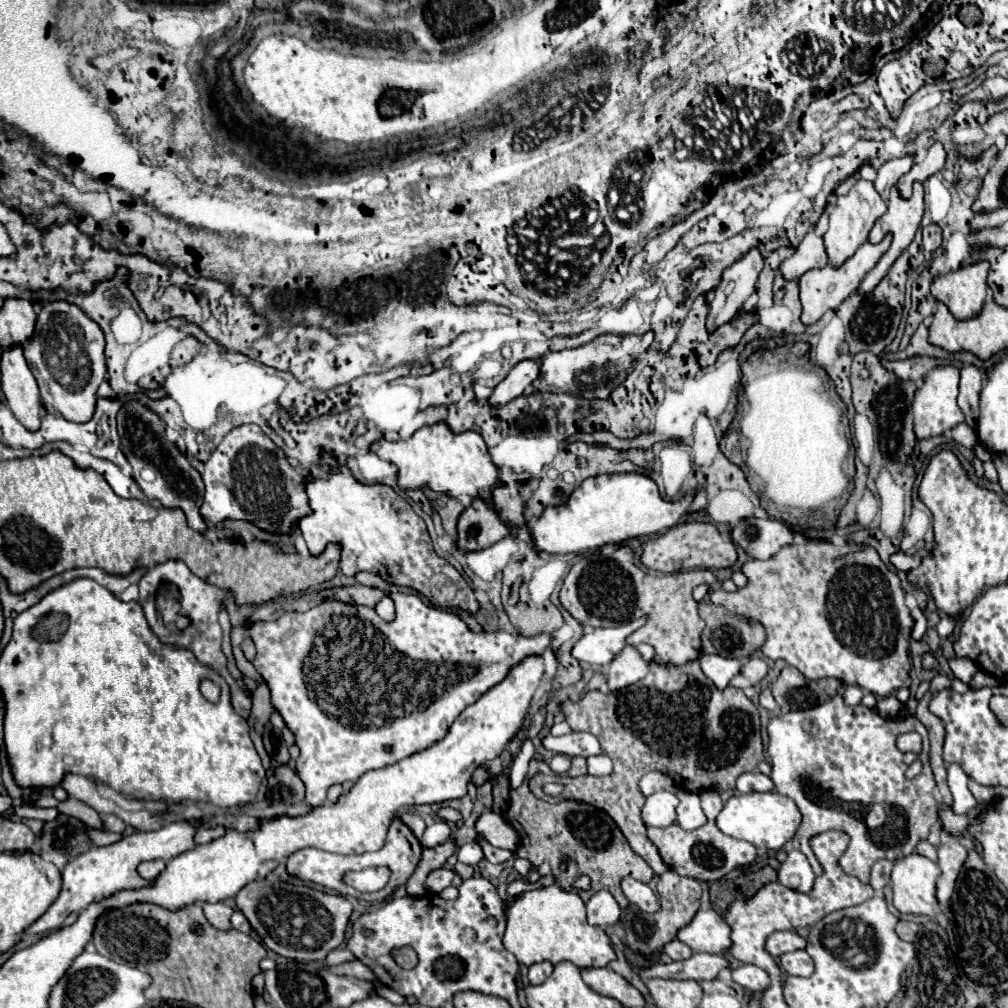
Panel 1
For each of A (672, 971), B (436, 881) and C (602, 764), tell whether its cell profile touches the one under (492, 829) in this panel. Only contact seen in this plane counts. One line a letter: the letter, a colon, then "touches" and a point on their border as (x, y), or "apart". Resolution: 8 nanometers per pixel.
A: apart
B: apart
C: apart

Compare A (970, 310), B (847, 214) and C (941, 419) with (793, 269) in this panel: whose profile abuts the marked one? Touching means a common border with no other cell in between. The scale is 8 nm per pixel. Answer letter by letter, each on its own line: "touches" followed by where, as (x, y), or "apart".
A: apart
B: touches (825, 250)
C: apart

